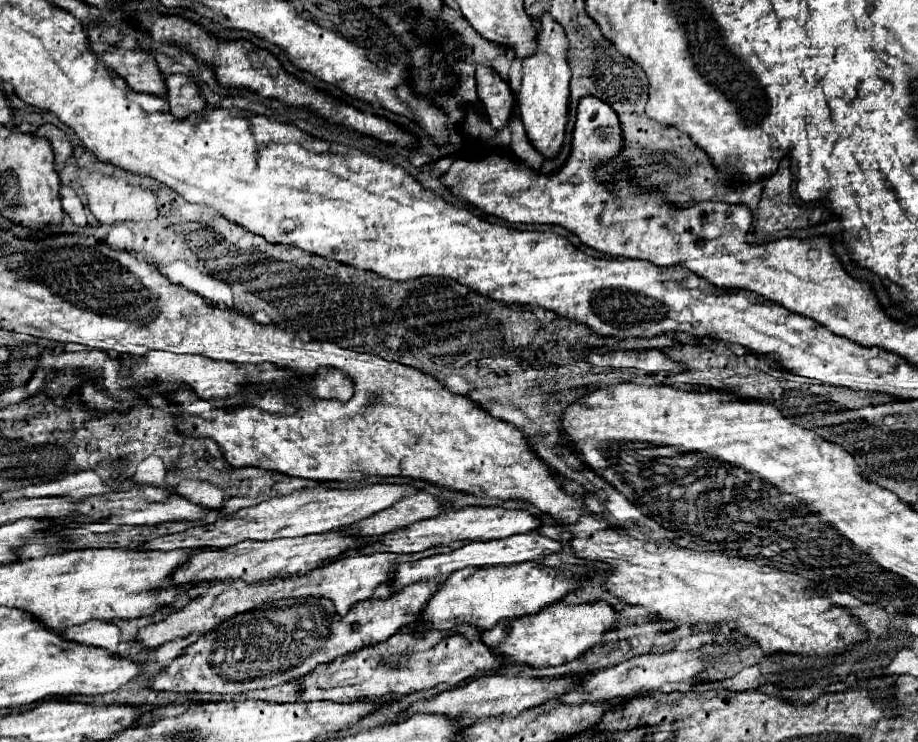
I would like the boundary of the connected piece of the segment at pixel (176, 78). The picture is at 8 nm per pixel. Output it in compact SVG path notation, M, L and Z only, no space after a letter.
M166 75L166 95L164 99L170 103L170 113L176 117L192 115L204 109L204 97L200 95L196 83L186 75Z

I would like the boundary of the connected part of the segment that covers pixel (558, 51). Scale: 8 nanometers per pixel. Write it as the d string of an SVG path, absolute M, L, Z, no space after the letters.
M542 13L542 17L538 17L536 21L540 23L540 31L536 33L538 45L532 55L522 59L522 89L516 95L516 103L532 145L544 157L554 157L564 143L564 131L566 131L566 111L568 111L570 77L572 77L568 65L568 37L562 25L554 21L550 13Z

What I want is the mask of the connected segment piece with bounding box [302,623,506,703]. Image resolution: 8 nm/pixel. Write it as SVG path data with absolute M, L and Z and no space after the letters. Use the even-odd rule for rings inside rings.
M458 623L450 631L438 631L432 625L424 625L420 631L416 625L406 625L384 643L352 651L328 665L318 665L318 669L302 677L302 699L328 699L336 703L358 699L376 701L386 693L410 695L438 683L458 685L480 671L494 671L502 665L506 665L506 657L496 655L488 645L484 645L480 631L472 629L468 623Z

